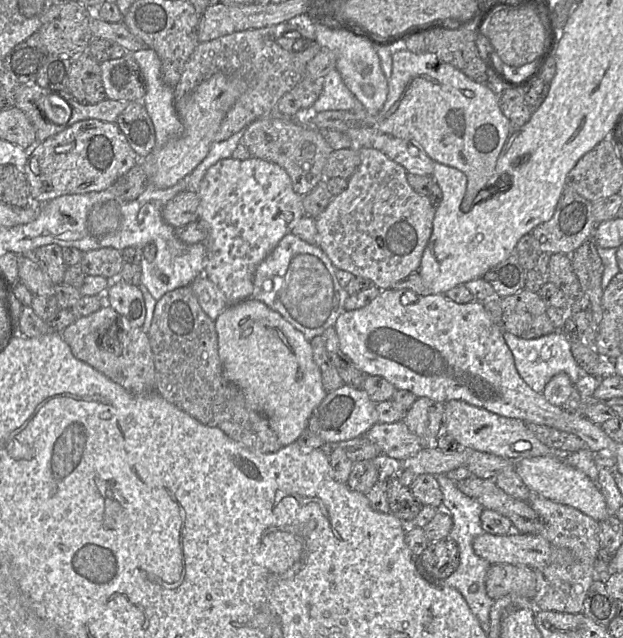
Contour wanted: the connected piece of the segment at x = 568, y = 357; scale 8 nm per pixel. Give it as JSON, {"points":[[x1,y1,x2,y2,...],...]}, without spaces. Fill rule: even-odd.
{"points":[[556,330,547,335,532,339,523,339,508,331,504,331,503,336,513,354,514,363,519,375,535,392,542,393,547,382,560,372,566,373,573,385,586,373,575,360,571,352,569,337,562,330],[532,349,538,352,538,358,533,362,529,362,527,355]]}

